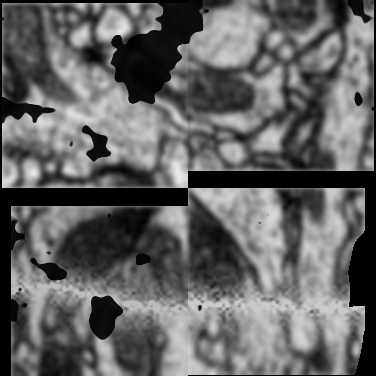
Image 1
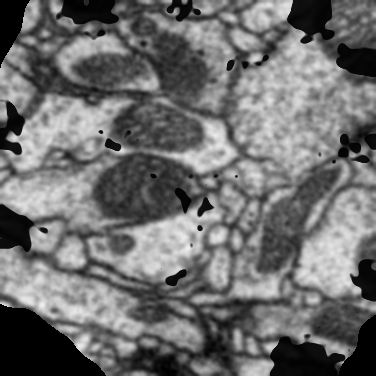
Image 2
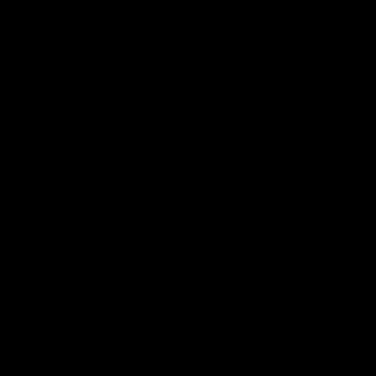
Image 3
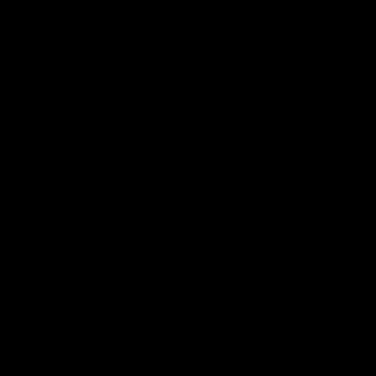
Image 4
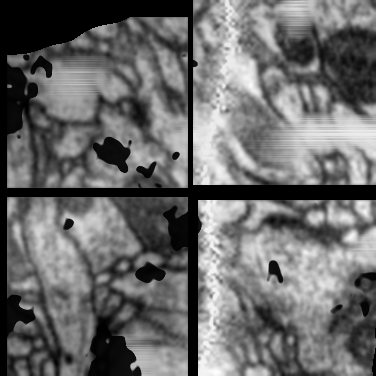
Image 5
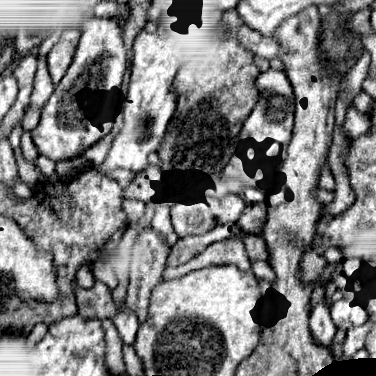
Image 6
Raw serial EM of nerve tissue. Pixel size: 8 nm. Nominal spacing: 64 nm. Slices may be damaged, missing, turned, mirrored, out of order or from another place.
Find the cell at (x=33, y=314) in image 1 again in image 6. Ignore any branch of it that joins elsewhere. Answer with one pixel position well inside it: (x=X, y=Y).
(x=2, y=95)

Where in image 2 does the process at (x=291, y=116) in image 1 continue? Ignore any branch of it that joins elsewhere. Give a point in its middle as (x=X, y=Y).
(x=217, y=275)

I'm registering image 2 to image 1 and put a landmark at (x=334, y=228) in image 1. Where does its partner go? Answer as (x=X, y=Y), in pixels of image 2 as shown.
(x=131, y=328)

